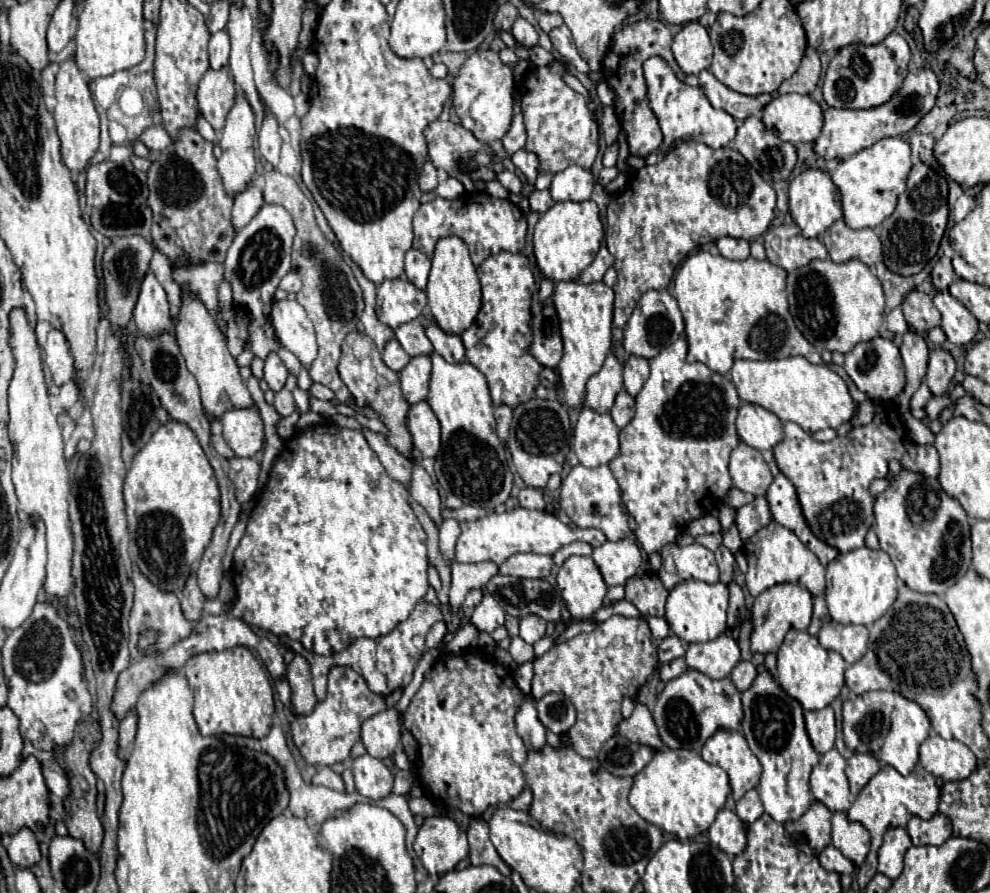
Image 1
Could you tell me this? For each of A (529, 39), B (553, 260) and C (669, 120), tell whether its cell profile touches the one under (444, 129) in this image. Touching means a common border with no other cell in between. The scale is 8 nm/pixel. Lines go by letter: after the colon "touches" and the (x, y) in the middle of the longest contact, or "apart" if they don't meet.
A: apart
B: apart
C: apart

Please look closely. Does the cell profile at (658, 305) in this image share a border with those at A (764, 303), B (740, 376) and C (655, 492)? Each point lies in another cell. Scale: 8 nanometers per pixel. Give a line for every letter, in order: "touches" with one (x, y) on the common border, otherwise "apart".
A: touches (679, 309)
B: apart
C: touches (666, 346)

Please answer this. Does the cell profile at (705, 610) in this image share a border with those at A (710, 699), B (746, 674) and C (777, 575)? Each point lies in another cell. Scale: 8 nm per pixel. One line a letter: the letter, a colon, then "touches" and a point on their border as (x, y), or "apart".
A: apart
B: apart
C: apart

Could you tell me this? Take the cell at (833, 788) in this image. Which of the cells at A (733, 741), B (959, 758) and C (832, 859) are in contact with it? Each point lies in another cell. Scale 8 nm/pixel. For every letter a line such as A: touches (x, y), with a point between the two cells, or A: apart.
A: apart
B: apart
C: apart

